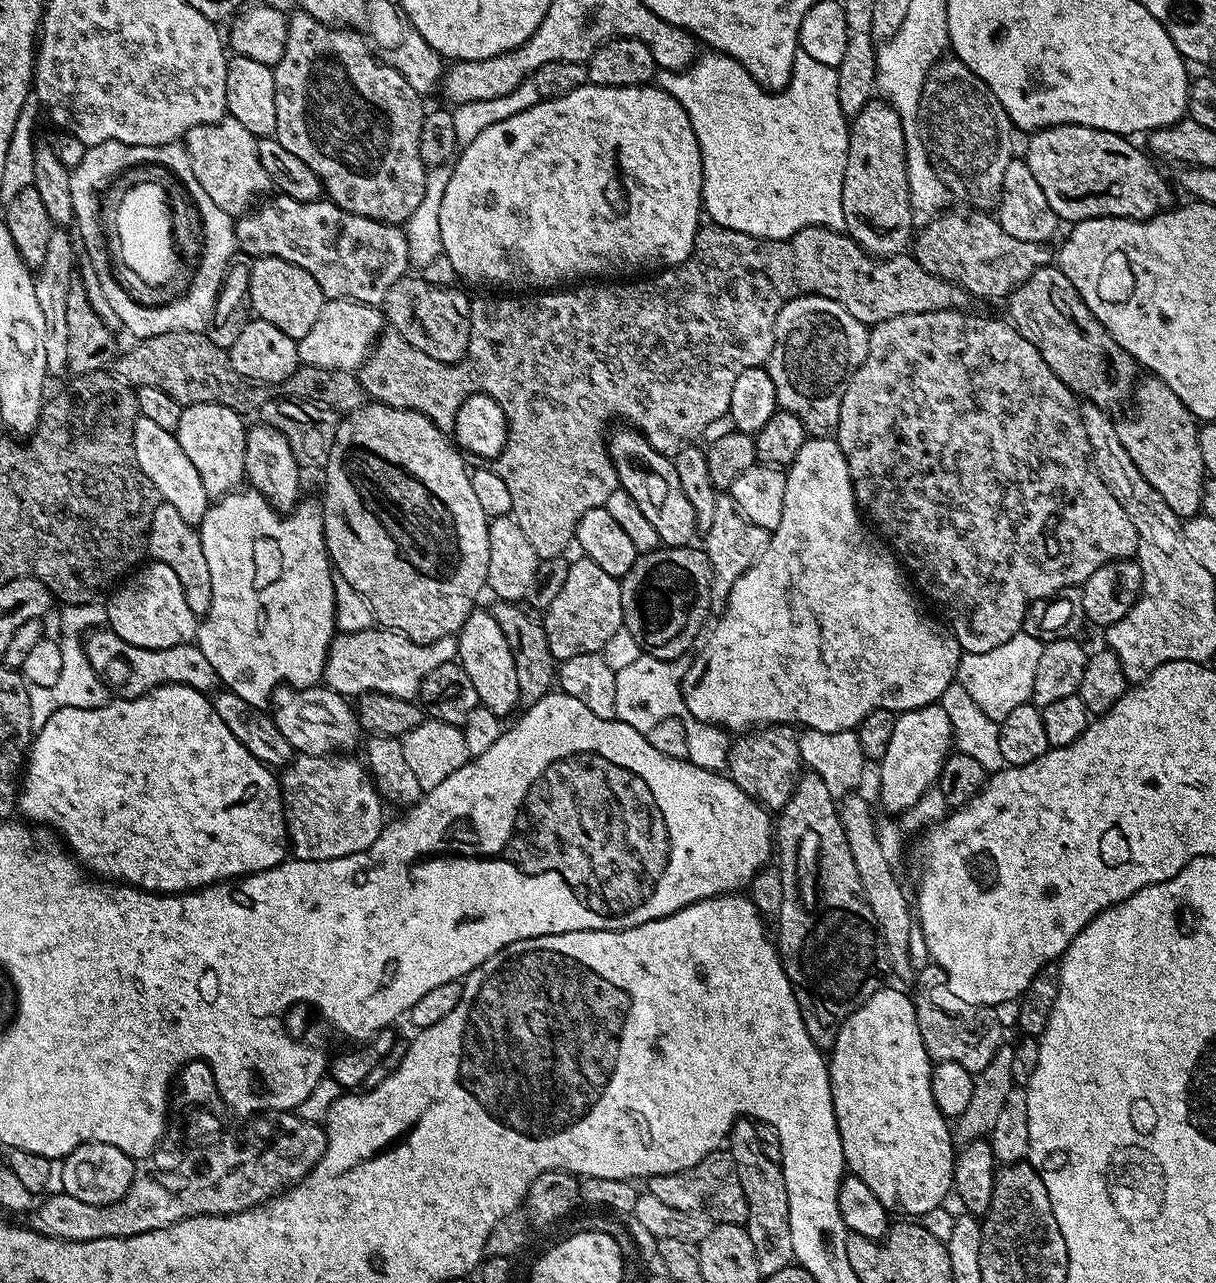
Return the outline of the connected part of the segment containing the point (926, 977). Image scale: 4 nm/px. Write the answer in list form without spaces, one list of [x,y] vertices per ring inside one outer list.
[[[929,962],[924,968],[919,969],[920,989],[914,992],[916,1017],[918,1026],[926,1026],[921,1030],[922,1042],[926,1046],[928,1054],[934,1054],[934,1062],[938,1062],[936,1052],[944,1052],[946,1062],[956,1062],[954,1056],[960,1056],[964,1052],[974,1052],[980,1048],[982,1040],[986,1040],[986,1014],[993,1009],[988,1006],[962,1002],[962,998],[956,997],[948,988],[946,974],[933,962]]]

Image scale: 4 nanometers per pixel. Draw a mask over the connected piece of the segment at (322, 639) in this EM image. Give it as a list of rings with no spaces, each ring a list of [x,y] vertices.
[[[237,490],[230,492],[226,496],[219,497],[215,502],[209,503],[206,514],[198,525],[200,541],[202,542],[202,554],[206,554],[206,566],[210,566],[210,590],[212,591],[212,601],[210,610],[199,621],[196,628],[194,643],[196,647],[206,654],[207,660],[212,663],[214,670],[218,674],[220,684],[227,691],[238,694],[242,702],[250,702],[250,706],[267,709],[268,699],[276,692],[279,684],[289,684],[289,689],[299,690],[302,688],[315,688],[323,681],[324,667],[328,651],[332,645],[333,636],[337,635],[336,626],[336,603],[334,602],[334,569],[331,560],[328,559],[328,547],[324,541],[324,509],[319,503],[316,504],[308,498],[301,499],[295,509],[287,514],[277,514],[264,497],[253,494],[251,491]]]

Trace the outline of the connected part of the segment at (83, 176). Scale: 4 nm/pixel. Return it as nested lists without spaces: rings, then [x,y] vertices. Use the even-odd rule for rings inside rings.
[[[111,140],[110,142],[98,142],[85,147],[82,154],[82,162],[70,170],[70,192],[73,195],[75,225],[80,226],[80,238],[88,247],[90,263],[98,274],[98,282],[102,286],[102,294],[106,294],[106,302],[114,306],[114,314],[118,314],[123,331],[128,331],[132,338],[145,340],[154,338],[158,334],[170,334],[178,330],[190,330],[202,332],[207,329],[212,321],[212,311],[216,305],[216,299],[220,293],[220,285],[224,283],[224,275],[228,273],[228,265],[232,263],[232,257],[236,255],[236,226],[233,217],[228,215],[222,206],[217,206],[202,190],[198,178],[194,178],[194,166],[190,166],[188,151],[183,143],[163,144],[162,146],[132,146],[126,142]],[[157,163],[164,167],[171,175],[177,176],[184,189],[192,198],[192,203],[200,213],[202,225],[202,251],[198,263],[194,268],[192,284],[184,295],[177,300],[171,300],[168,304],[159,304],[156,308],[149,308],[146,304],[139,304],[134,298],[128,296],[128,292],[116,280],[116,274],[112,270],[112,263],[108,257],[108,246],[104,242],[104,225],[100,219],[100,205],[102,203],[99,190],[107,189],[108,185],[122,172],[142,164]]]

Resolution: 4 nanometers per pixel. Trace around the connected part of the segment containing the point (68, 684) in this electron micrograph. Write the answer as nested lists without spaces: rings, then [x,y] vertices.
[[[103,603],[69,604],[63,609],[65,612],[60,616],[60,628],[64,636],[59,637],[60,649],[62,650],[62,674],[54,686],[29,687],[30,714],[32,715],[32,727],[39,730],[59,708],[100,708],[109,703],[110,689],[100,676],[90,666],[90,662],[84,653],[82,634],[89,630],[96,630],[105,623],[106,608]]]

